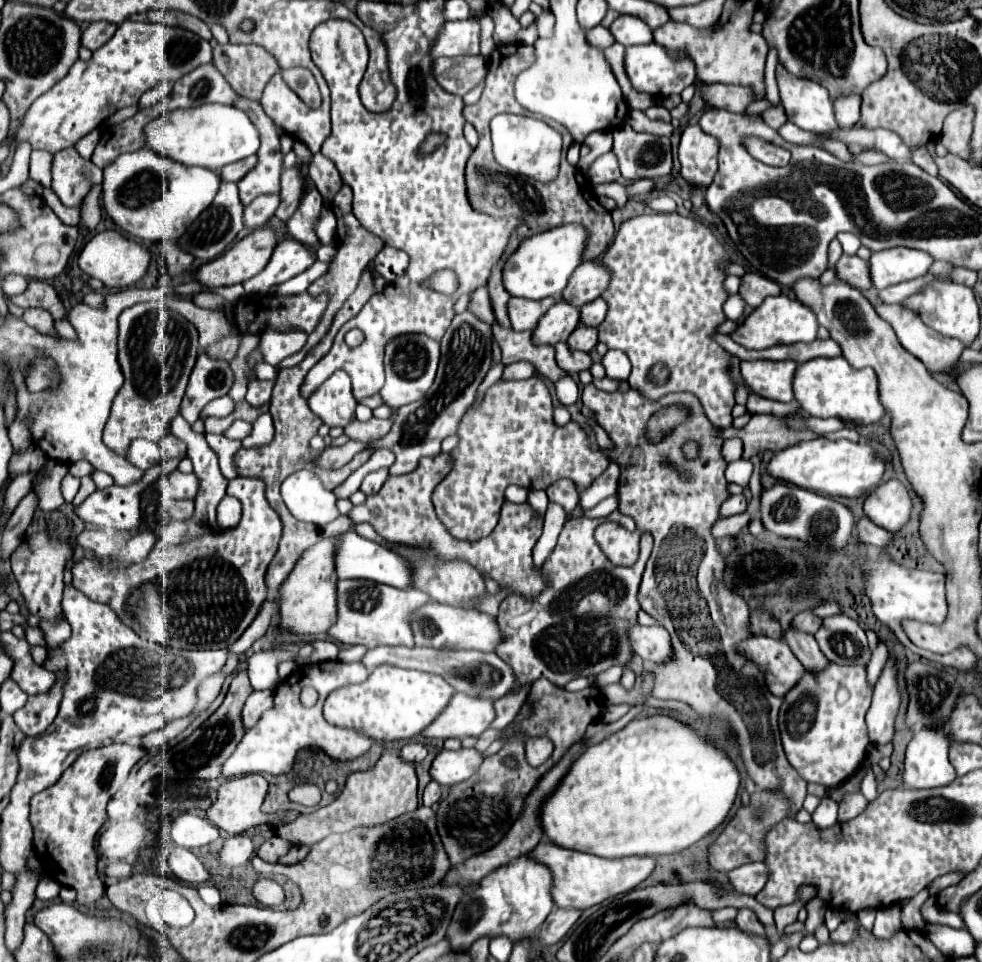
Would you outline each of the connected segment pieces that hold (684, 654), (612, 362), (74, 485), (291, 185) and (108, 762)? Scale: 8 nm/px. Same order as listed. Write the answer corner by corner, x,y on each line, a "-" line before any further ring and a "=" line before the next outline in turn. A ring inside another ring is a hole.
588,384
582,392
582,402
592,410
592,420
600,424
610,440
614,442
612,450
600,450
604,452
610,462
616,462
620,466
620,480
618,480
618,510
622,514
628,514
636,520
638,528
642,532
650,532
654,536
654,550
646,564
638,600
644,612
654,616
672,636
674,646
674,658
668,664
654,666
656,672
656,686
654,696
664,700
682,700
690,704
696,712
700,712
702,718
708,718
714,724
722,724
724,730
728,730
728,742
732,742
742,758
742,764
750,778
756,782
760,790
782,790
790,802
790,816
794,816
806,798
806,782
796,774
796,770
790,766
790,762
784,756
782,740
778,732
778,710
782,704
782,698
776,698
770,694
770,690
764,684
764,678
760,670
740,658
736,654
736,644
744,638
750,638
748,634
748,604
742,596
738,596
732,588
724,584
724,570
726,570
726,558
716,550
716,538
712,536
712,526
716,520
720,520
720,506
730,498
728,482
724,478
724,470
728,462
722,456
722,444
720,434
716,434
716,426
704,418
704,410
700,410
700,402
696,402
694,394
668,394
660,398
660,402
648,402
642,394
636,394
636,390
626,392
602,392
596,386
-
670,402
684,402
690,406
692,414
688,422
678,426
664,442
660,444
648,444
644,438
644,430
648,424
648,418
656,412
668,406
-
686,440
698,440
702,444
700,456
696,460
686,462
682,458
682,444
-
688,566
698,566
696,574
688,572
=
608,350
602,358
602,366
606,368
606,376
614,380
626,380
630,376
630,362
622,350
=
66,474
64,480
62,480
62,494
64,494
64,498
72,502
76,492
78,492
78,488
80,488
80,478
76,478
72,474
=
292,166
282,172
282,190
280,190
280,206
276,210
276,218
286,222
300,204
304,196
304,174
300,174
300,166
=
114,742
110,746
102,746
96,750
86,750
86,754
80,754
68,770
60,776
60,780
46,788
44,792
38,792
30,800
30,824
34,830
34,854
38,862
42,864
42,870
48,878
56,880
62,886
74,888
78,892
78,904
94,904
100,900
104,894
104,884
98,876
96,864
98,864
98,854
94,850
94,838
100,830
100,826
106,822
106,804
114,796
114,792
120,788
122,780
128,776
132,766
146,754
142,746
132,746
124,742

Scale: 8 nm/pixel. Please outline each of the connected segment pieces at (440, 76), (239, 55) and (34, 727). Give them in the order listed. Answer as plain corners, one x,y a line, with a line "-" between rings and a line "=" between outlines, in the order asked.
456,56
456,58
436,58
434,74
438,84
456,94
464,96
476,88
488,74
488,58
484,56
=
218,44
214,48
214,64
236,94
256,102
260,102
260,94
272,74
278,72
276,60
256,44
=
56,674
56,686
50,690
50,694
38,694
34,698
28,698
28,704
14,712
14,722
26,736
44,734
46,728
54,722
62,700
62,680
64,678

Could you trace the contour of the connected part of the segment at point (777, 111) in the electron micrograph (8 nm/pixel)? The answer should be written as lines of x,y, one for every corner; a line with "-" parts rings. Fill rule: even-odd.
778,106
778,108
768,108
760,114
760,118
764,118
764,122
768,122
774,130
778,130
784,122
786,122
786,114
784,114
784,108

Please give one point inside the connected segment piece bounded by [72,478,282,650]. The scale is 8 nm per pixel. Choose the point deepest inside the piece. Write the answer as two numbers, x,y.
201,596

